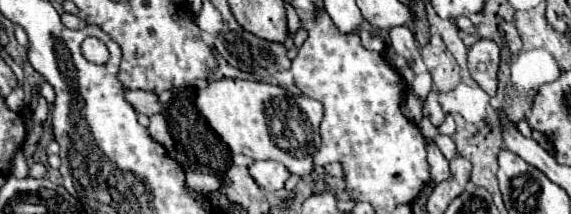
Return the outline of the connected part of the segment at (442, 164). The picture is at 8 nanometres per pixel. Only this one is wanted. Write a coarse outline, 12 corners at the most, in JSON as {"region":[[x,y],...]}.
{"region":[[427,141],[431,183],[449,179],[449,161]]}

